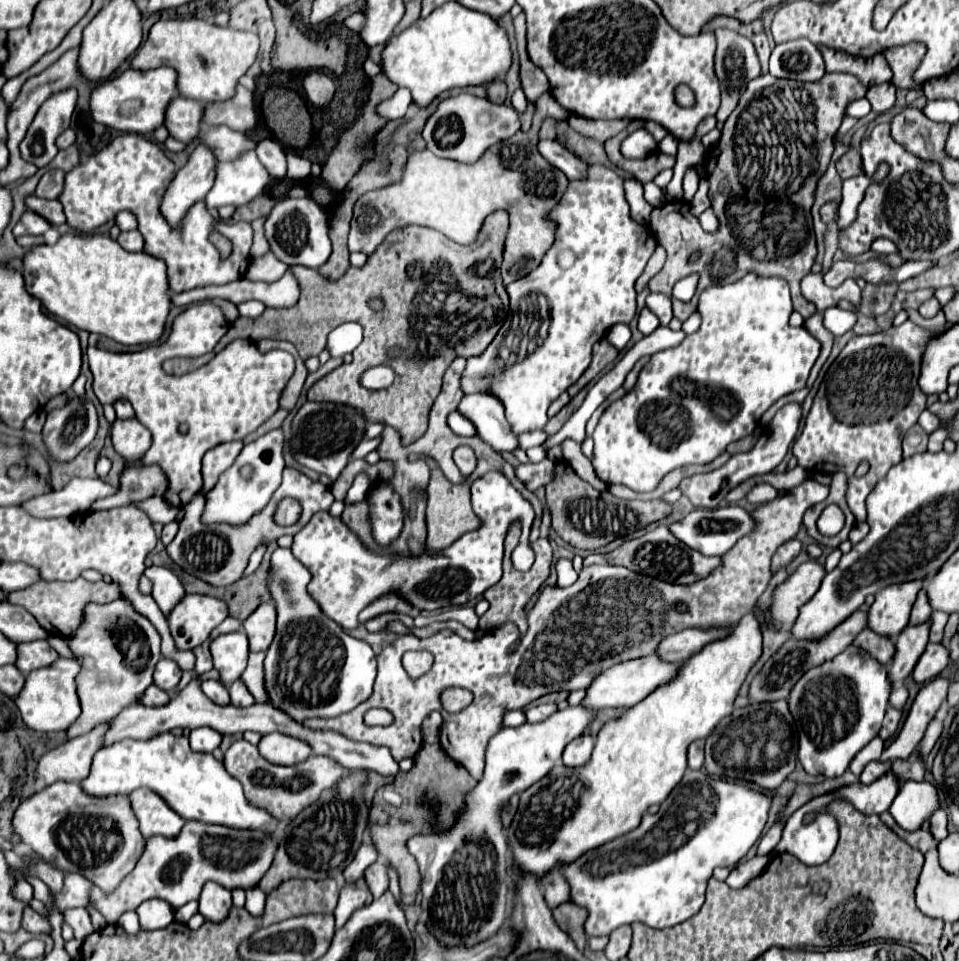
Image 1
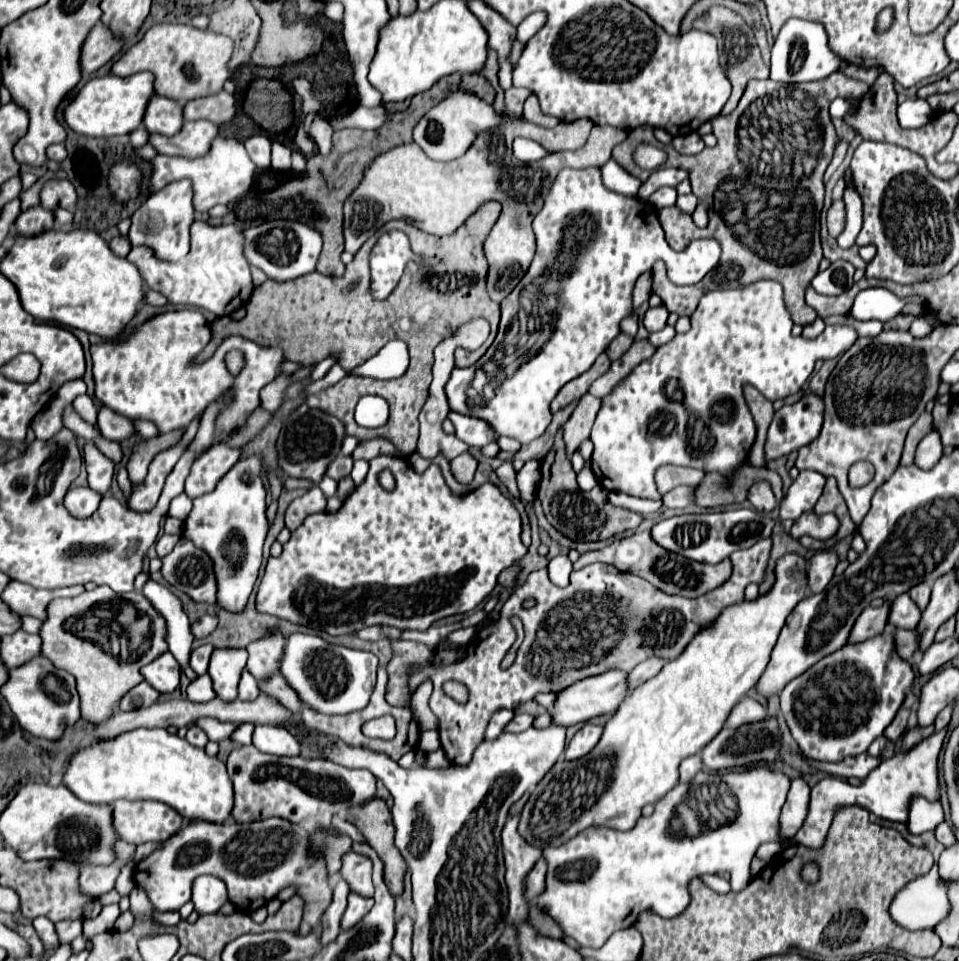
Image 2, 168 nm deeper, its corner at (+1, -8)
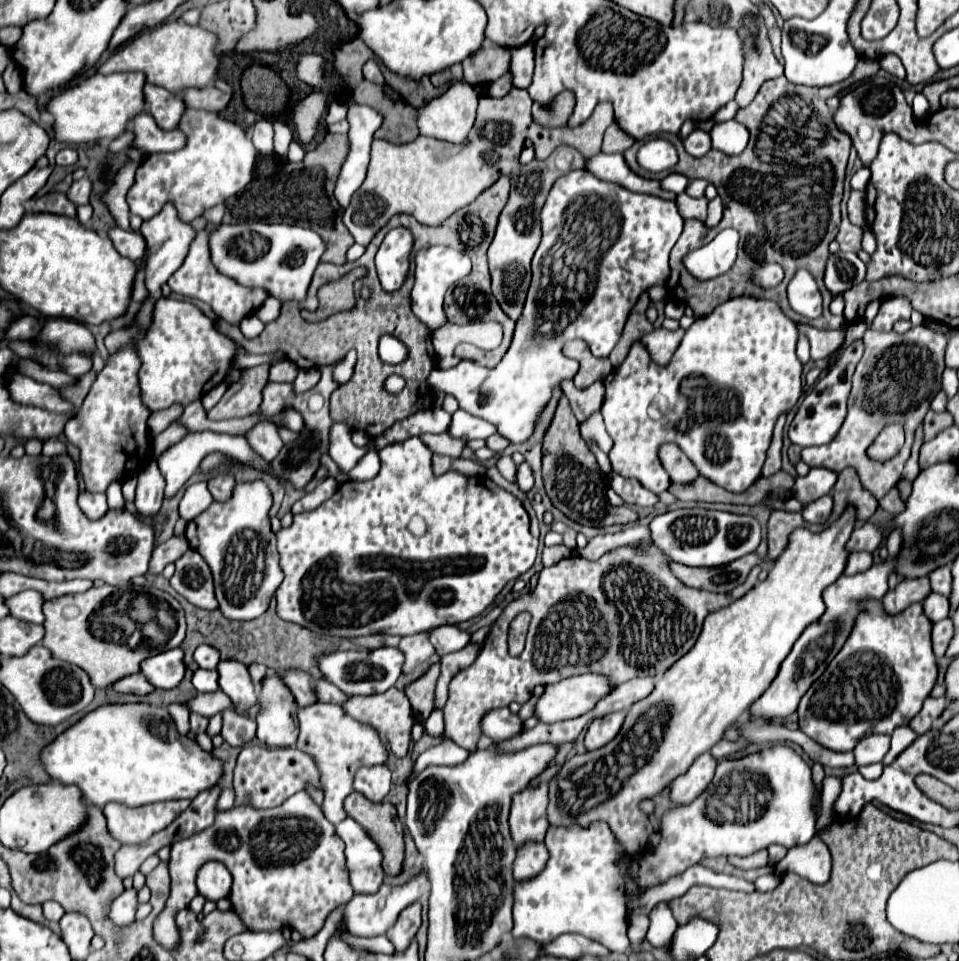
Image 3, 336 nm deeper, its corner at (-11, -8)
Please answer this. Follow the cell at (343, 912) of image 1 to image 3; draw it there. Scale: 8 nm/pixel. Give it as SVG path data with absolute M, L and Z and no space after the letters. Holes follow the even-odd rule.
M421 871L419 875L411 877L403 885L387 885L387 883L383 883L381 889L377 893L373 893L373 895L353 895L351 901L349 901L349 905L345 907L345 915L343 915L349 933L355 935L355 937L385 935L385 931L395 923L395 919L399 917L399 913L407 905L415 903L421 897L421 891L423 891L425 885L427 885L427 873Z

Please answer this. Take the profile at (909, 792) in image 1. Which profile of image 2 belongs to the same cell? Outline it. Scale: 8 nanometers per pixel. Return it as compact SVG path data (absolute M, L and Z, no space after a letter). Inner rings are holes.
M915 795L909 803L907 831L911 835L921 835L933 831L943 821L943 807L939 801L929 801L923 795Z

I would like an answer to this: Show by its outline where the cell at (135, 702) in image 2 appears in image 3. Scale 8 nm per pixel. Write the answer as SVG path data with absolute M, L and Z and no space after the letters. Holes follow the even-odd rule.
M133 673L129 677L123 677L121 681L115 681L111 685L111 689L119 691L119 693L135 693L135 695L145 695L149 691L153 691L153 685L143 677L143 673Z

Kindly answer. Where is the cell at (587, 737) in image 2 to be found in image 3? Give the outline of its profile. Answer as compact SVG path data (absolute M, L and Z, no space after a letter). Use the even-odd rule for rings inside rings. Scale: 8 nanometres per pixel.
M617 711L617 713L609 713L601 719L593 719L589 725L589 731L585 735L585 747L587 751L599 749L605 743L609 743L621 729L623 719L625 719L627 711Z

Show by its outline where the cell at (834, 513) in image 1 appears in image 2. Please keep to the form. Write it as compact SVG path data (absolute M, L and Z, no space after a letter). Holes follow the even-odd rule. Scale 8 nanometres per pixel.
M807 511L795 521L789 535L793 539L799 539L801 535L811 535L813 539L827 541L829 537L835 537L837 529L839 529L839 521L837 521L837 517L833 513L815 515L813 511Z

